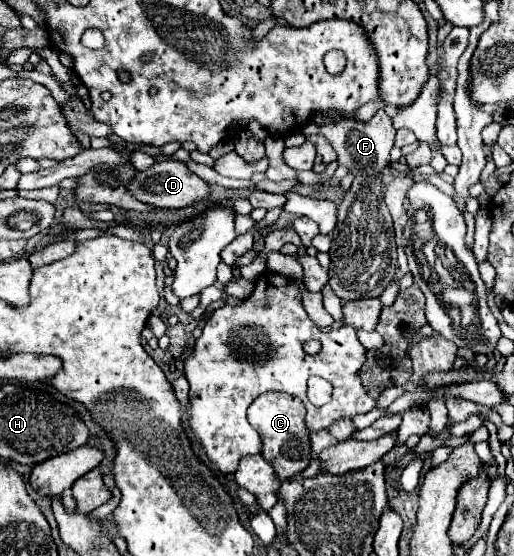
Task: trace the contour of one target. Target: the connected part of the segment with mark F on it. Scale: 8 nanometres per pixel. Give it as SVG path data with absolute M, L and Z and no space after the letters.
M379 110L369 122L341 120L339 126L318 126L309 123L302 134L325 136L333 150L337 152L339 166L345 166L353 174L353 184L343 196L337 214L337 226L331 232L331 266L329 266L329 286L343 300L363 300L379 298L381 292L393 282L397 268L397 248L389 208L381 194L381 176L389 166L389 152L395 140L395 128L385 110Z

